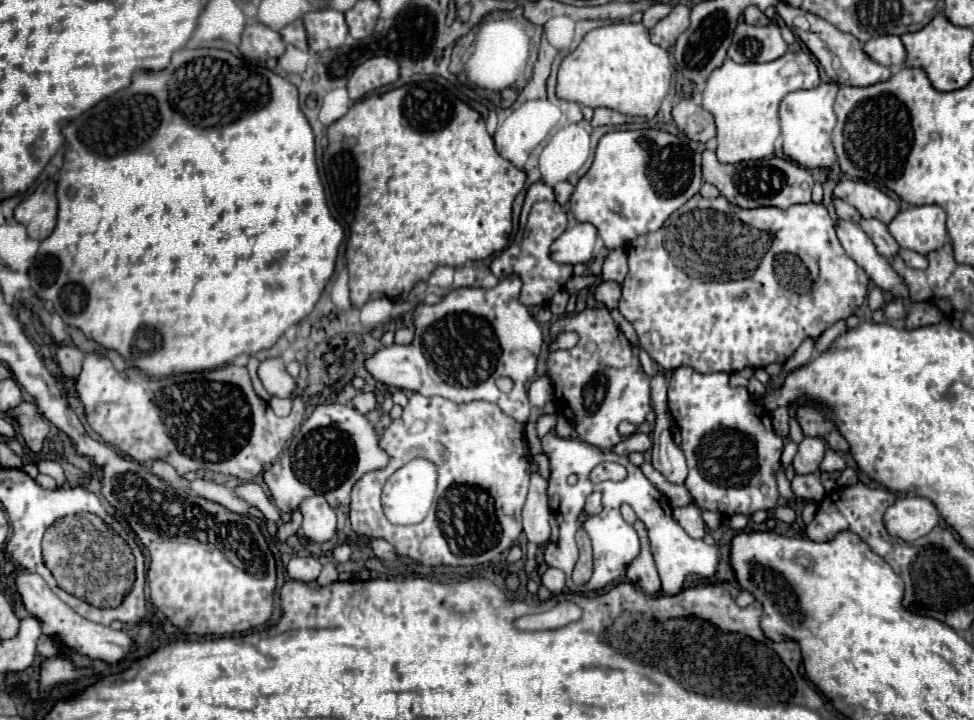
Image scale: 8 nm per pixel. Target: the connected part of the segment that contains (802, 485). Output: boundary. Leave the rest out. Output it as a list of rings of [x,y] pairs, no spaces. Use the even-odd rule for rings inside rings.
[[[794,476],[792,492],[798,498],[820,502],[824,496],[824,486],[822,486],[818,476]]]

